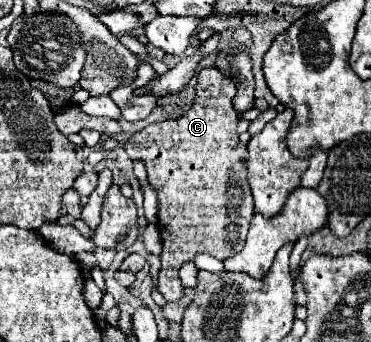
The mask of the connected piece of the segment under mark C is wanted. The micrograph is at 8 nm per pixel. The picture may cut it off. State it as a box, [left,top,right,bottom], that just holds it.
[124,67,254,301]

